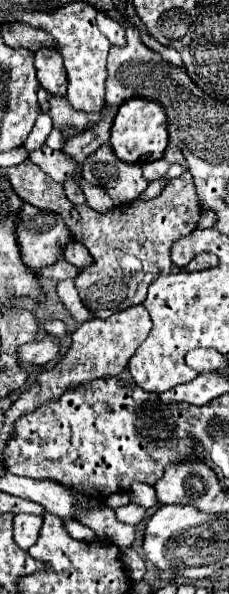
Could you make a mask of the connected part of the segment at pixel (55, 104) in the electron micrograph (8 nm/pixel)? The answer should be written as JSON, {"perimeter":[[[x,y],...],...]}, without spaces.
{"perimeter":[[[49,96],[49,114],[53,118],[53,128],[61,130],[65,140],[79,136],[81,132],[95,126],[107,108],[109,106],[99,112],[79,112],[69,104],[67,96]]]}

